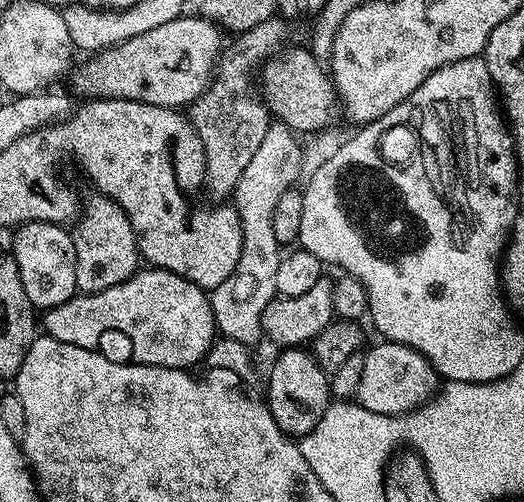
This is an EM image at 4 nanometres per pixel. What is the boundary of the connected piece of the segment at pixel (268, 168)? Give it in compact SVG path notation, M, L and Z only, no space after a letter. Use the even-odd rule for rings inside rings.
M281 122L271 123L255 157L234 187L232 203L238 211L242 228L240 262L220 284L211 291L214 322L217 331L225 338L253 347L263 337L262 314L277 297L277 267L282 257L282 246L276 242L272 217L280 194L293 187L302 170L302 150L295 133Z

